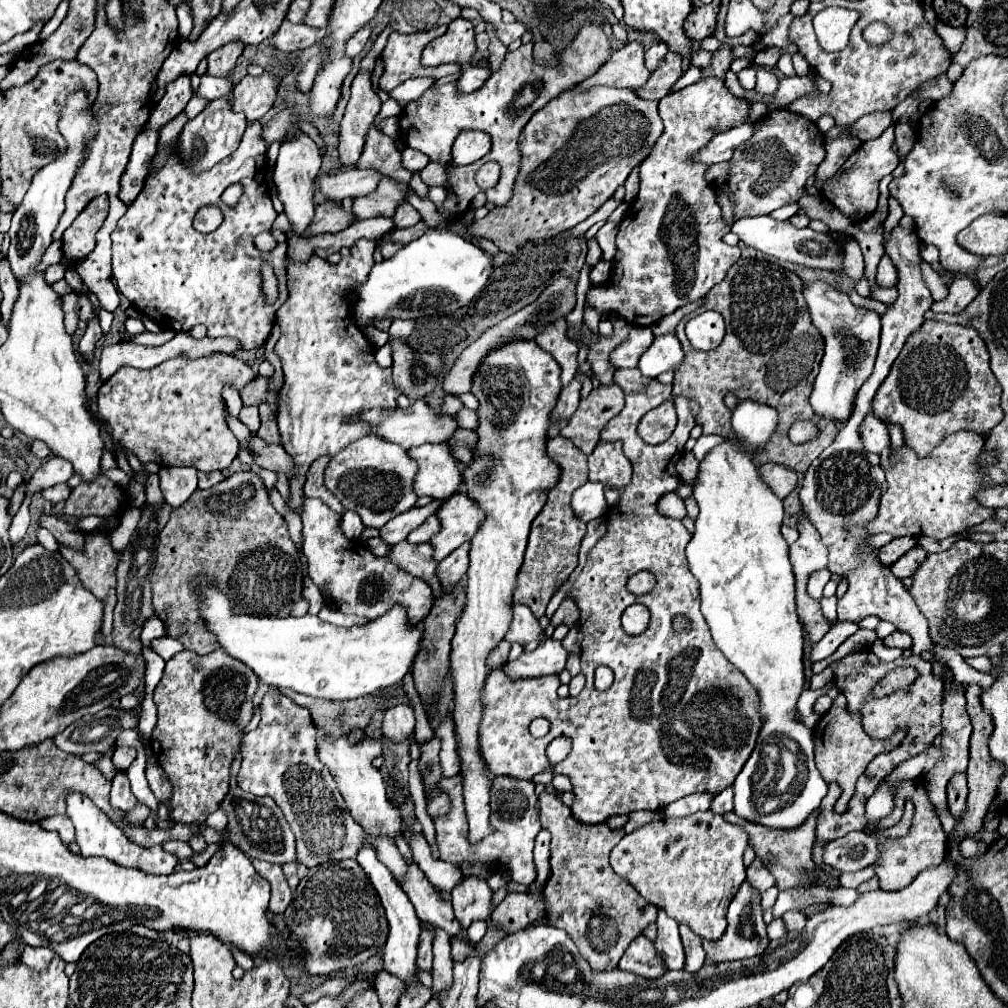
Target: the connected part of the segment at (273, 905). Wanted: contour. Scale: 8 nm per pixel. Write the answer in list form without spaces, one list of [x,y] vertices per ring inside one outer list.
[[[252,859],[252,865],[262,875],[270,881],[272,885],[272,897],[270,897],[270,911],[274,913],[282,913],[288,903],[292,901],[292,889],[286,881],[284,871],[280,871],[278,864],[271,864],[259,859]]]

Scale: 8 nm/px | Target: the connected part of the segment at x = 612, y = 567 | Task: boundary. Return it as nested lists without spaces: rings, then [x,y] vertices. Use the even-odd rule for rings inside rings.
[[[652,381],[652,383],[650,383],[650,389],[646,389],[644,393],[626,395],[626,405],[624,405],[624,409],[622,409],[614,419],[610,419],[608,425],[606,425],[606,429],[602,431],[602,441],[616,441],[616,439],[622,439],[622,441],[624,441],[624,453],[626,453],[626,457],[630,459],[634,473],[632,473],[632,481],[630,481],[630,485],[626,487],[626,493],[622,495],[622,501],[618,503],[618,507],[612,507],[610,515],[606,513],[606,521],[608,521],[608,531],[606,531],[606,535],[590,549],[586,567],[580,571],[580,575],[576,577],[574,585],[572,585],[570,591],[568,591],[568,597],[574,599],[576,605],[578,605],[578,609],[580,609],[580,621],[578,621],[578,625],[580,625],[580,629],[582,629],[582,633],[584,633],[584,641],[582,641],[582,657],[580,657],[580,659],[582,659],[582,673],[586,675],[586,687],[582,689],[582,693],[580,693],[578,697],[566,697],[566,699],[560,699],[557,695],[557,690],[561,684],[558,675],[548,675],[538,677],[538,679],[514,679],[514,681],[512,681],[512,677],[506,675],[502,669],[494,669],[494,671],[488,675],[488,681],[486,681],[486,687],[484,687],[484,697],[482,697],[482,699],[484,699],[484,715],[482,715],[482,723],[480,723],[480,749],[482,749],[484,761],[488,763],[488,769],[490,769],[494,775],[508,775],[508,777],[514,777],[514,779],[532,779],[534,775],[538,775],[538,773],[542,773],[542,771],[546,771],[546,769],[552,769],[552,773],[564,773],[564,775],[568,775],[570,781],[572,781],[572,787],[574,787],[574,795],[576,795],[576,801],[574,801],[574,805],[572,805],[572,813],[574,813],[574,817],[576,817],[580,823],[586,823],[586,825],[604,823],[604,819],[610,817],[610,815],[626,815],[626,813],[636,811],[636,809],[652,809],[652,811],[658,811],[658,809],[666,807],[668,803],[672,803],[672,801],[676,801],[676,799],[680,799],[680,797],[686,797],[686,795],[690,795],[690,793],[700,793],[700,791],[714,791],[714,793],[720,793],[724,787],[733,784],[740,769],[742,769],[742,765],[744,765],[746,759],[750,757],[750,753],[752,753],[752,749],[754,749],[754,745],[756,745],[758,729],[760,729],[758,695],[754,693],[754,687],[746,681],[746,677],[742,677],[742,673],[738,673],[738,669],[734,669],[734,665],[730,665],[730,663],[726,661],[726,657],[722,657],[722,653],[718,651],[718,647],[714,645],[714,641],[712,641],[712,637],[710,637],[710,629],[708,629],[708,625],[706,625],[706,619],[702,617],[702,613],[700,613],[700,609],[698,609],[698,607],[700,607],[700,585],[698,585],[698,581],[694,579],[694,575],[690,573],[688,561],[686,561],[686,553],[684,553],[688,541],[692,539],[692,533],[690,533],[680,521],[670,519],[670,517],[662,517],[660,513],[656,513],[656,501],[658,501],[658,497],[660,497],[662,493],[676,491],[676,487],[680,485],[680,479],[678,479],[678,473],[676,473],[674,463],[682,457],[682,453],[684,453],[684,443],[688,441],[688,431],[692,431],[692,427],[696,425],[696,421],[694,421],[694,417],[688,417],[688,427],[676,427],[674,433],[672,433],[672,437],[670,437],[668,441],[660,443],[660,445],[648,445],[648,443],[644,443],[644,441],[640,439],[636,427],[638,427],[640,419],[644,417],[644,413],[648,413],[650,409],[654,409],[654,407],[658,407],[658,405],[662,405],[664,401],[670,401],[670,399],[672,399],[672,389],[670,389],[668,385],[662,385],[662,383],[658,383],[658,381]],[[642,569],[648,569],[650,573],[656,575],[656,587],[654,587],[652,593],[648,593],[648,595],[640,595],[640,597],[638,597],[638,595],[630,595],[630,593],[626,591],[626,581],[628,581],[628,577],[630,577],[632,573],[638,573],[638,571],[642,571]],[[632,603],[642,603],[642,605],[646,605],[646,607],[650,609],[650,613],[652,613],[652,619],[650,619],[648,629],[646,629],[642,635],[638,635],[638,637],[626,635],[626,631],[624,631],[622,625],[620,625],[620,615],[622,615],[622,611],[624,611],[628,605],[632,605]],[[674,615],[686,615],[686,617],[690,617],[690,619],[692,619],[692,627],[690,627],[690,629],[684,629],[682,633],[672,631],[672,617],[674,617]],[[598,665],[606,665],[606,667],[610,667],[610,669],[614,671],[614,683],[612,683],[612,687],[608,687],[606,691],[598,691],[598,689],[594,687],[594,669],[596,669]],[[536,717],[546,717],[546,719],[552,723],[548,735],[542,737],[542,739],[534,739],[534,737],[530,735],[530,731],[528,731],[528,725],[530,725],[532,719],[536,719]],[[556,735],[568,735],[568,737],[572,739],[574,745],[572,745],[572,753],[570,753],[562,763],[552,765],[550,759],[546,757],[546,747],[548,747],[548,743],[550,743]]]

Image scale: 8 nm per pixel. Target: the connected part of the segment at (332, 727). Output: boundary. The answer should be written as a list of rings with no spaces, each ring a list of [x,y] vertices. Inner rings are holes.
[[[280,689],[296,704],[306,707],[317,730],[323,730],[330,738],[338,738],[350,729],[364,730],[368,726],[372,712],[385,704],[385,697],[367,695],[348,701],[328,701],[294,692],[292,689]]]

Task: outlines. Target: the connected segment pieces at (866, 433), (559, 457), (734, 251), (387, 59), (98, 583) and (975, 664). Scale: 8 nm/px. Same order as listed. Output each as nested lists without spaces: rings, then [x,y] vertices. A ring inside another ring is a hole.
[[[874,415],[866,417],[866,421],[862,423],[862,439],[864,439],[866,449],[876,455],[880,455],[882,451],[890,447],[888,427],[882,421],[878,421]]]
[[[554,437],[548,441],[548,457],[558,465],[560,479],[558,483],[548,491],[546,505],[538,513],[538,517],[532,521],[528,547],[524,555],[524,565],[518,573],[518,589],[514,593],[514,603],[522,603],[532,609],[534,617],[542,617],[546,613],[546,607],[556,593],[556,589],[570,577],[574,567],[578,565],[578,547],[582,541],[582,519],[576,517],[574,509],[570,507],[570,497],[576,491],[576,473],[588,473],[586,469],[586,455],[574,447],[570,439]]]
[[[708,75],[708,77],[700,79],[698,83],[692,83],[692,85],[688,85],[688,87],[682,87],[682,89],[678,89],[678,91],[674,91],[674,93],[668,93],[666,97],[660,99],[658,111],[660,111],[660,117],[662,117],[662,121],[664,121],[664,133],[662,133],[662,137],[658,139],[658,145],[654,147],[654,153],[650,153],[650,157],[646,157],[646,159],[642,161],[642,165],[640,165],[640,191],[638,191],[638,197],[634,199],[634,203],[630,205],[630,207],[636,207],[638,211],[626,213],[626,217],[624,217],[622,223],[618,225],[618,237],[616,237],[616,247],[618,247],[618,251],[616,251],[616,257],[614,257],[614,261],[612,261],[612,265],[614,265],[612,277],[610,277],[604,285],[594,285],[594,305],[612,307],[612,309],[610,309],[612,313],[618,313],[620,317],[624,317],[624,319],[626,319],[628,323],[632,323],[632,325],[652,325],[652,323],[656,323],[658,319],[662,319],[664,315],[674,313],[678,307],[682,307],[682,305],[686,305],[686,303],[692,303],[692,301],[704,297],[718,281],[722,281],[722,279],[726,277],[728,269],[740,259],[740,247],[730,247],[730,245],[726,245],[726,243],[722,241],[722,237],[728,233],[728,225],[722,221],[720,205],[716,203],[714,185],[706,179],[708,165],[694,161],[694,153],[700,151],[702,147],[706,147],[714,135],[722,133],[722,131],[728,131],[728,129],[732,129],[732,127],[742,125],[742,123],[748,119],[748,115],[750,115],[750,105],[752,105],[750,101],[734,97],[734,95],[726,89],[724,81],[722,81],[720,77],[714,77],[714,75]]]
[[[441,25],[426,31],[426,33],[414,33],[414,35],[400,35],[392,33],[388,37],[386,49],[382,53],[382,63],[384,63],[384,73],[380,77],[380,89],[390,93],[394,87],[404,83],[406,79],[416,79],[416,77],[432,77],[440,79],[446,75],[456,75],[458,67],[454,63],[440,65],[436,69],[426,69],[420,63],[420,53],[422,49],[444,33],[448,29],[447,25]]]
[[[94,531],[94,533],[86,533],[86,543],[82,549],[72,549],[68,545],[62,545],[58,543],[60,547],[60,553],[70,561],[70,565],[78,571],[78,577],[82,581],[82,585],[86,589],[90,589],[98,599],[106,601],[106,617],[104,617],[104,623],[102,623],[102,637],[104,639],[110,639],[112,633],[114,633],[114,619],[112,619],[112,611],[114,611],[114,605],[116,605],[116,565],[122,557],[120,551],[114,551],[114,547],[110,545],[110,539],[106,533],[100,533],[100,531]]]
[[[985,656],[965,659],[965,661],[976,670],[984,673],[990,674],[993,669],[990,658]]]

